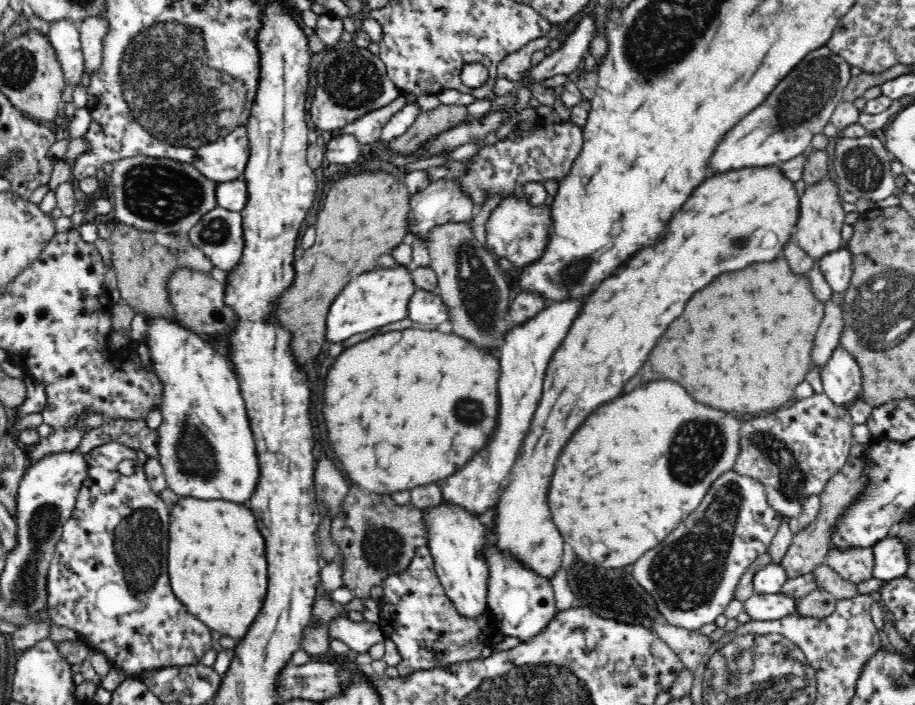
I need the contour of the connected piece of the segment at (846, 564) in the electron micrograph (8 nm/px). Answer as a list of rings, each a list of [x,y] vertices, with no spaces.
[[[831,546],[826,554],[826,563],[842,578],[850,582],[862,582],[872,578],[874,557],[870,547],[846,546],[838,548]]]

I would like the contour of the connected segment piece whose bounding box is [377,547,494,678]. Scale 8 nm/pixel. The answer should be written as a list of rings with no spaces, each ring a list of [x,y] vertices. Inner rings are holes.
[[[418,547],[408,568],[398,574],[386,576],[380,585],[383,596],[377,600],[380,607],[378,624],[386,639],[396,645],[402,661],[397,666],[400,678],[410,678],[414,672],[446,668],[457,662],[481,659],[482,648],[487,644],[488,622],[494,614],[486,608],[474,618],[466,618],[455,610],[454,603],[445,593],[434,570],[427,547]]]

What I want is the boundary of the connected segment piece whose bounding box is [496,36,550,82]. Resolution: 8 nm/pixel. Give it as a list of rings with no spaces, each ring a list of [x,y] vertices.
[[[546,36],[531,40],[528,44],[523,45],[522,48],[516,50],[516,52],[504,56],[504,58],[498,62],[498,66],[496,66],[498,76],[512,82],[520,80],[522,74],[531,66],[530,58],[532,58],[532,54],[534,54],[536,50],[546,48],[549,38],[550,36]]]

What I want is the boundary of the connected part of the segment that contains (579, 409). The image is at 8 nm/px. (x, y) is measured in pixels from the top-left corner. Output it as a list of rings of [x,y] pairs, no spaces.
[[[778,165],[750,167],[707,178],[704,184],[700,184],[692,192],[682,210],[674,212],[668,224],[670,228],[668,232],[664,232],[658,244],[636,252],[626,264],[622,264],[622,268],[618,268],[614,276],[604,280],[596,288],[596,292],[588,296],[566,340],[552,356],[543,384],[544,394],[532,418],[530,434],[525,436],[522,452],[510,468],[505,489],[495,508],[497,547],[529,564],[536,574],[549,579],[562,566],[562,536],[552,522],[546,502],[554,464],[562,452],[562,446],[572,438],[572,434],[592,410],[596,410],[604,402],[610,402],[612,398],[616,398],[616,394],[622,392],[624,382],[642,368],[642,362],[646,362],[648,354],[652,352],[668,324],[682,314],[686,302],[692,298],[694,292],[708,286],[722,272],[732,272],[746,268],[752,262],[770,262],[778,258],[788,240],[793,237],[800,213],[799,200],[793,183],[778,170]]]

